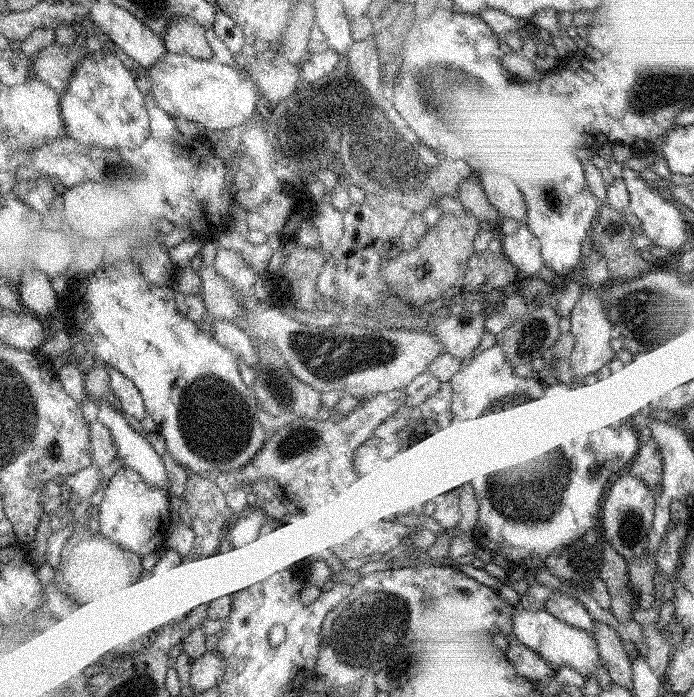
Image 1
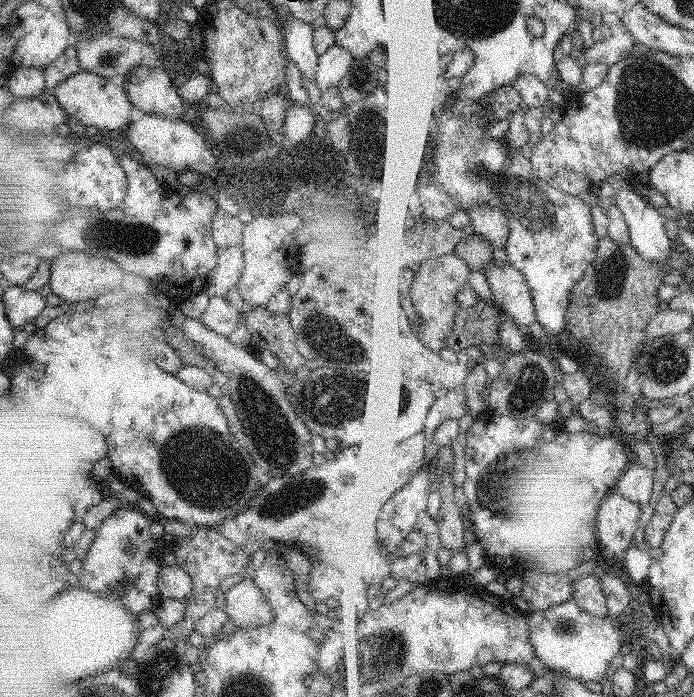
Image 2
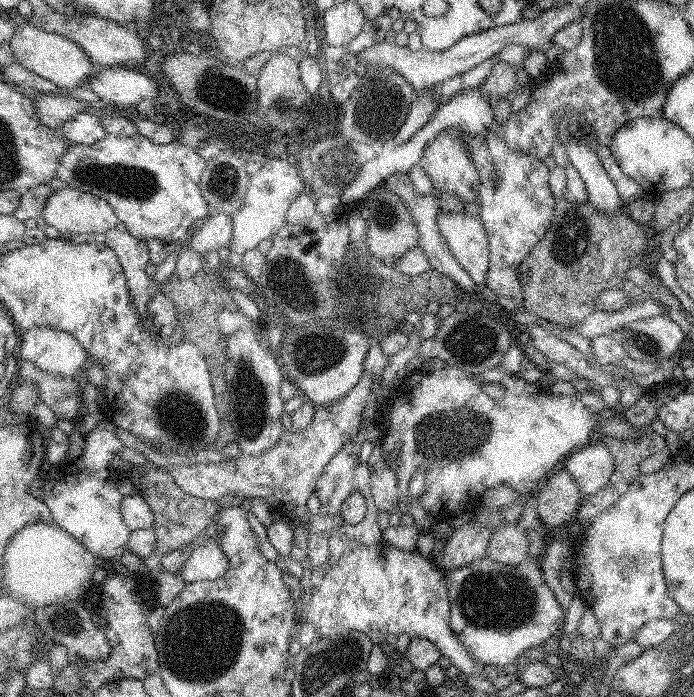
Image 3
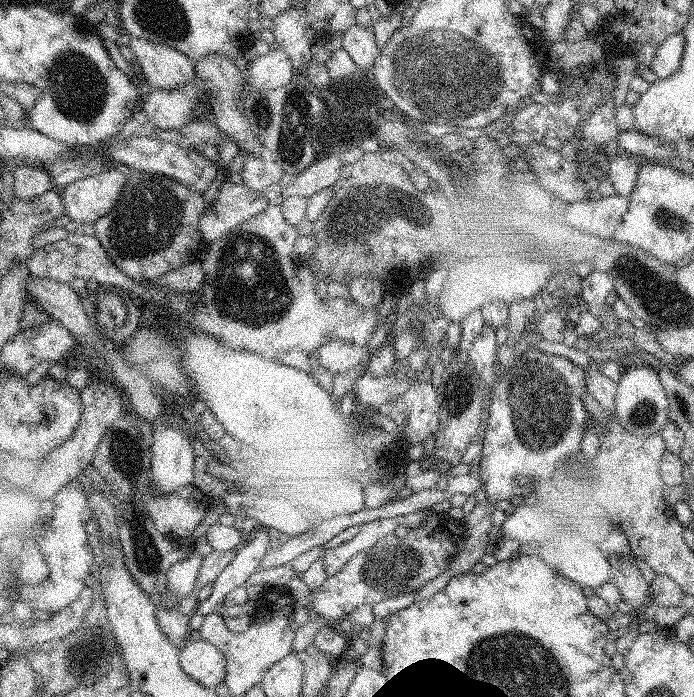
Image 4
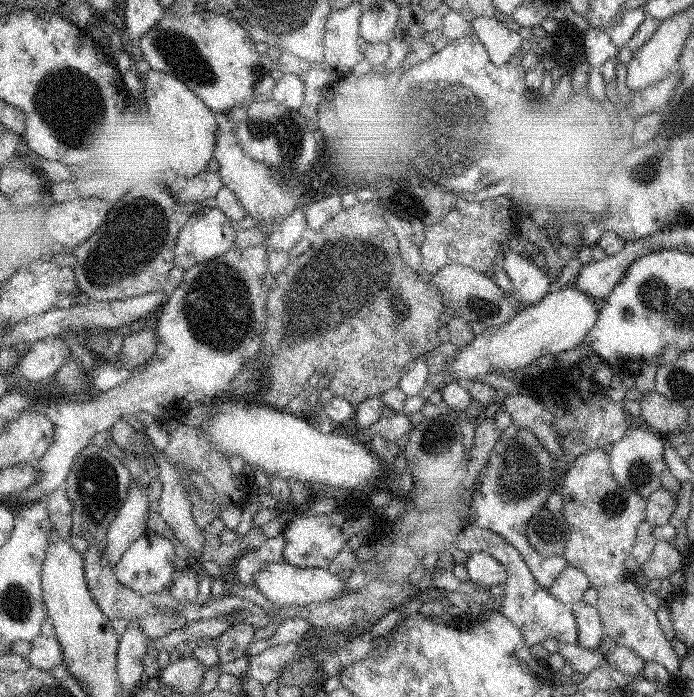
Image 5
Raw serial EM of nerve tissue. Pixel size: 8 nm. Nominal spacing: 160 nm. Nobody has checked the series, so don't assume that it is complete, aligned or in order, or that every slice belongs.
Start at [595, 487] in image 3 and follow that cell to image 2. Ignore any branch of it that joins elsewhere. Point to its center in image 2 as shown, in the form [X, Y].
[636, 485]

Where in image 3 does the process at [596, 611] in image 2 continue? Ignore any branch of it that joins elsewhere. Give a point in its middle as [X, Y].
[510, 544]

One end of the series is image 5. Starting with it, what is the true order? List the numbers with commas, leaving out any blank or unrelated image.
5, 4, 1, 2, 3

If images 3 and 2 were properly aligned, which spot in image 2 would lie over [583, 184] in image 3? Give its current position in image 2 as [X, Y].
[622, 214]

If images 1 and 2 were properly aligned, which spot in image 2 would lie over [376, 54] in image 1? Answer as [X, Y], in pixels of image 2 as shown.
[357, 124]

